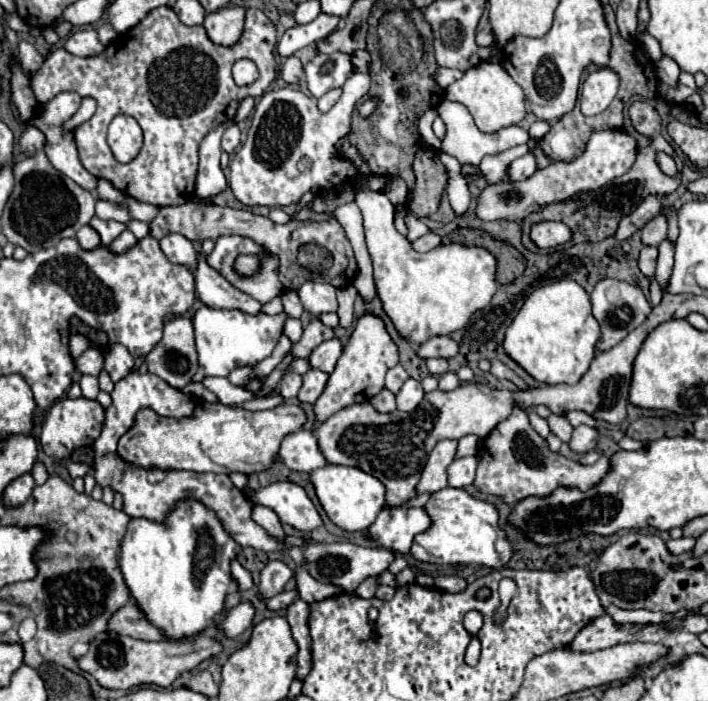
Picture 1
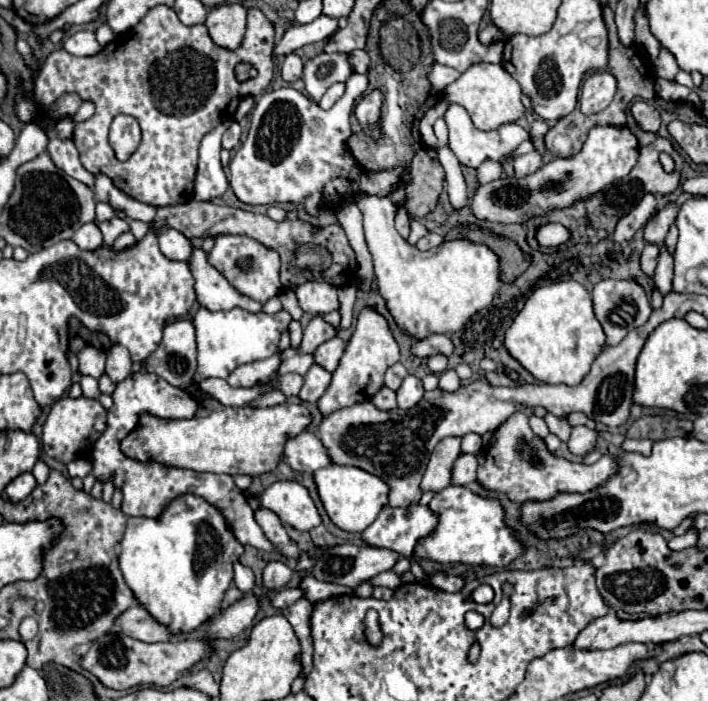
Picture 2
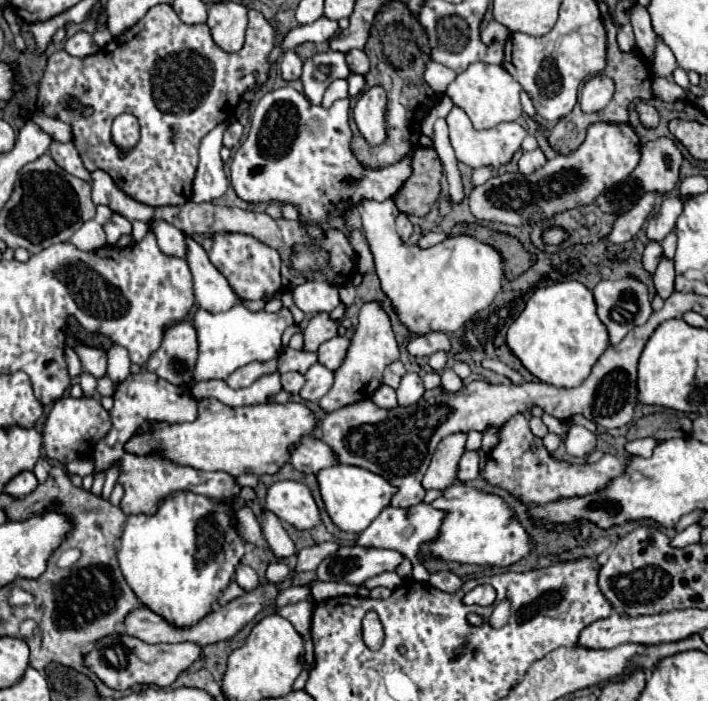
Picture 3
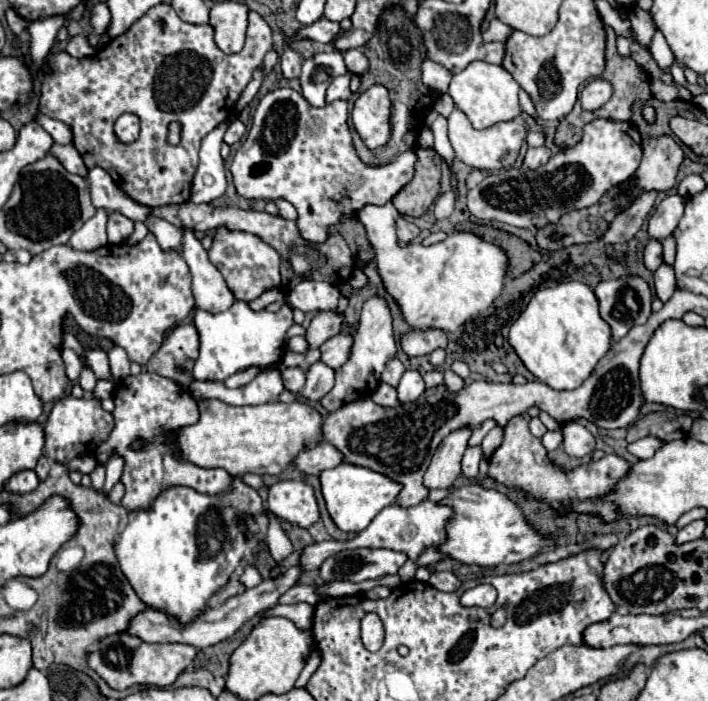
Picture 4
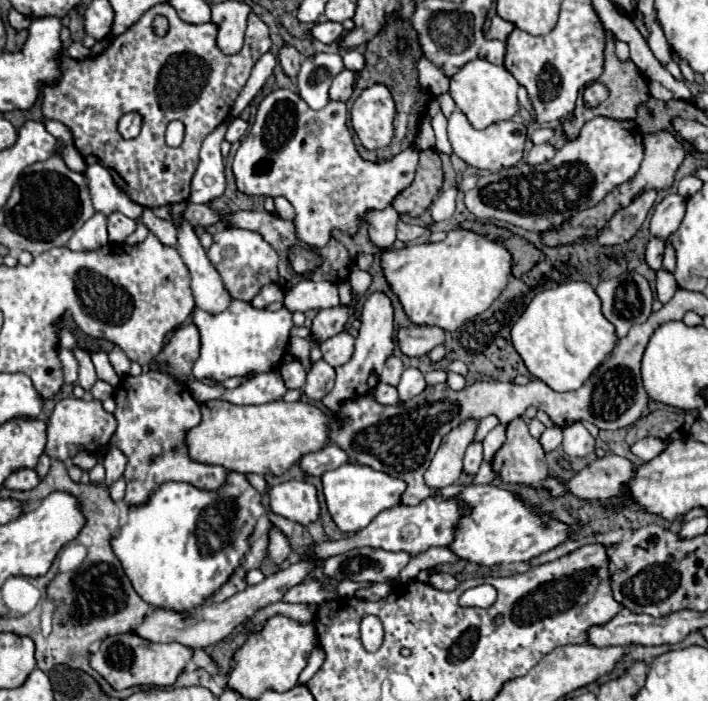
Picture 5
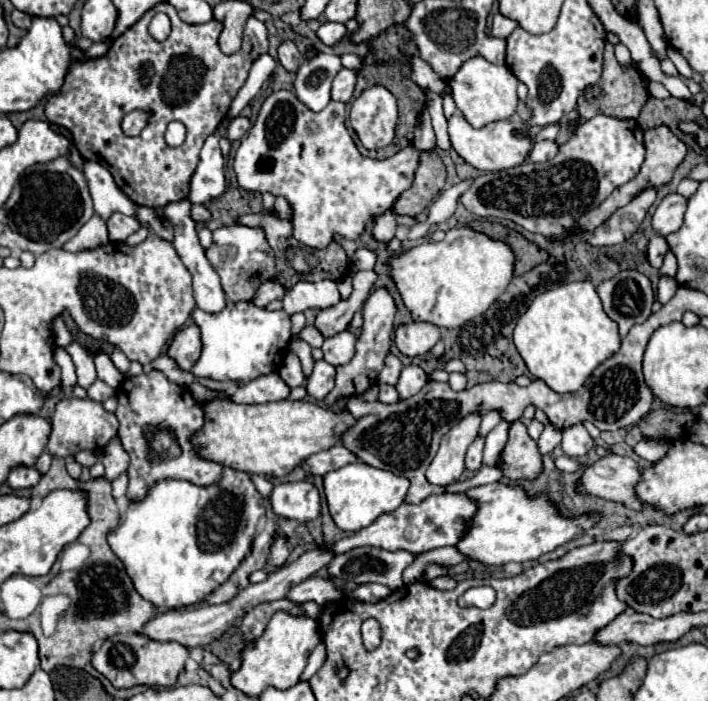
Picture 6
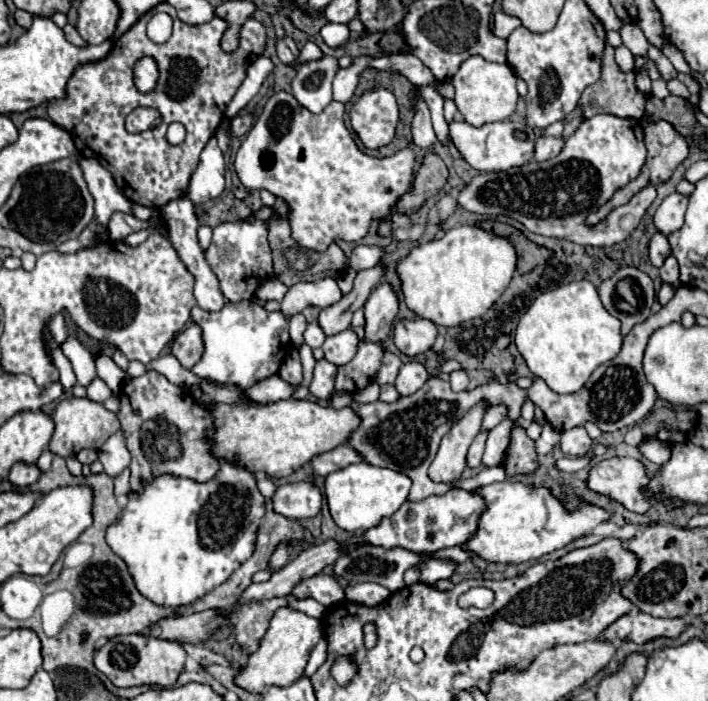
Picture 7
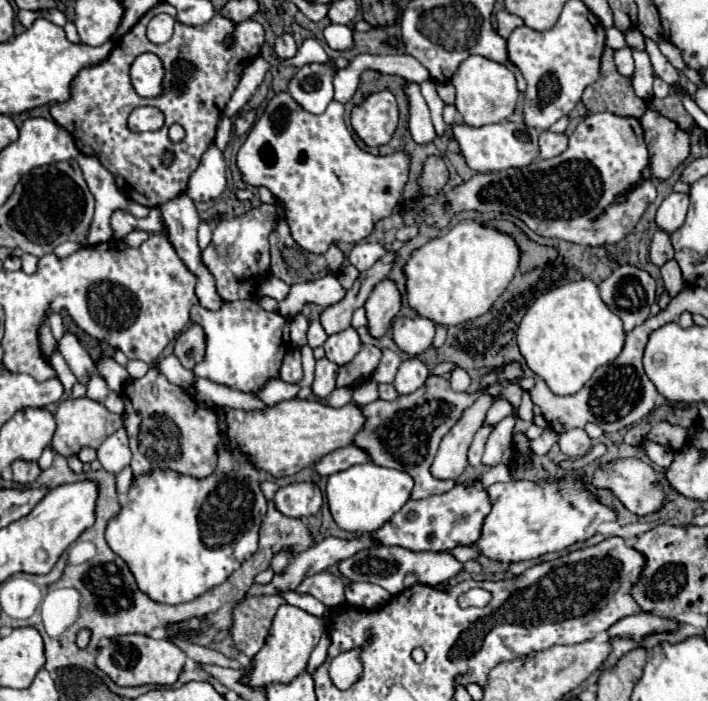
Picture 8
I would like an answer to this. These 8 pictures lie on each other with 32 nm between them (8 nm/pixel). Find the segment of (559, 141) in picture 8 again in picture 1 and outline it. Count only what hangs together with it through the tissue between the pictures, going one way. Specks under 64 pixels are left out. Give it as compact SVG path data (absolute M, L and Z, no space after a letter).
M528 152L510 164L510 180L524 180L536 172L536 154Z

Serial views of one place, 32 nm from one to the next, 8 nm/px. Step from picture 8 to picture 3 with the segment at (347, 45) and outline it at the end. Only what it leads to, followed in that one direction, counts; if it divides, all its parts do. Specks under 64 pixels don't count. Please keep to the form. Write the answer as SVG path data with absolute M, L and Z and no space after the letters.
M326 16L318 18L316 22L312 24L306 24L306 26L298 26L294 30L290 30L286 36L284 36L284 42L276 48L278 52L284 52L284 50L290 50L298 44L304 44L304 42L328 42L330 38L334 38L336 34L340 32L338 28L338 22L334 20L328 20Z

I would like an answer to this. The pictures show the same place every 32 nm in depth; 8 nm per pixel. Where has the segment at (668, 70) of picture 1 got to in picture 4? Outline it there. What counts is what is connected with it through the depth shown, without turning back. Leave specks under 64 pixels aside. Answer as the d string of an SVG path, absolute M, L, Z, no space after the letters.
M654 28L654 36L652 36L652 42L650 42L650 52L652 52L654 60L660 64L660 68L664 68L664 70L668 70L670 64L674 62L674 54L668 48L668 42L664 40L664 36L660 34L658 28Z

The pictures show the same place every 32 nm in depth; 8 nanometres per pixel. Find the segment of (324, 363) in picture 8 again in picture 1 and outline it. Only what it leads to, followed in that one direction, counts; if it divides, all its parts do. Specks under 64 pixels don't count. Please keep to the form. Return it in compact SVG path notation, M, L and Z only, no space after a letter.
M310 368L302 378L304 378L304 384L302 384L300 392L298 392L298 400L314 404L320 398L320 394L324 392L330 376L326 372L318 370L318 368Z

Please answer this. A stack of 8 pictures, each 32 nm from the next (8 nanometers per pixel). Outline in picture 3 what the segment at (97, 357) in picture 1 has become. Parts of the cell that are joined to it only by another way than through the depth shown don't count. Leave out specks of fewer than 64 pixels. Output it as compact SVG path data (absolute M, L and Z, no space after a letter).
M72 336L66 338L66 344L72 346L72 348L76 350L76 354L80 356L80 362L82 362L82 370L84 370L84 372L94 374L96 378L104 378L104 376L106 376L108 358L106 358L106 352L104 352L104 350L88 348L88 346L84 346L84 344L78 344L76 338L72 338Z

